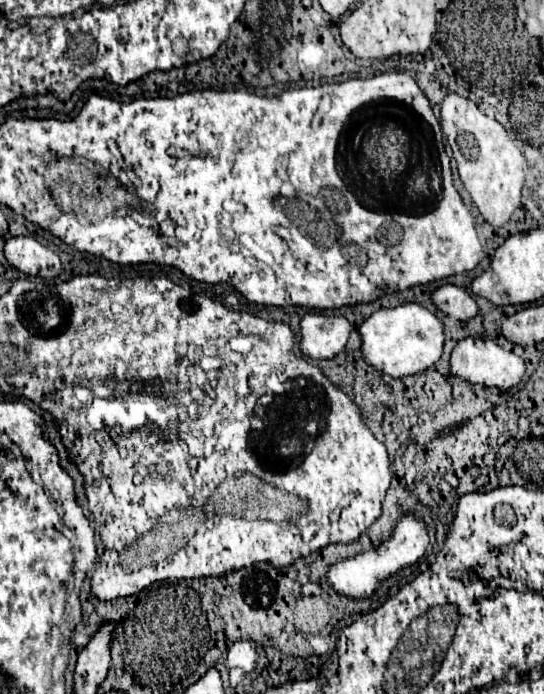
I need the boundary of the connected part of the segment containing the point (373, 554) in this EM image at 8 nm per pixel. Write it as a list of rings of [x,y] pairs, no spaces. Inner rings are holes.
[[[406,514],[398,520],[392,536],[378,548],[378,550],[370,550],[364,554],[358,554],[356,558],[350,560],[342,560],[334,566],[330,566],[328,570],[328,582],[330,586],[338,592],[344,594],[348,598],[366,598],[372,596],[380,582],[390,578],[394,572],[402,570],[404,566],[414,564],[418,558],[424,556],[428,546],[428,534],[426,534],[426,526],[422,520],[418,520],[414,514]]]

